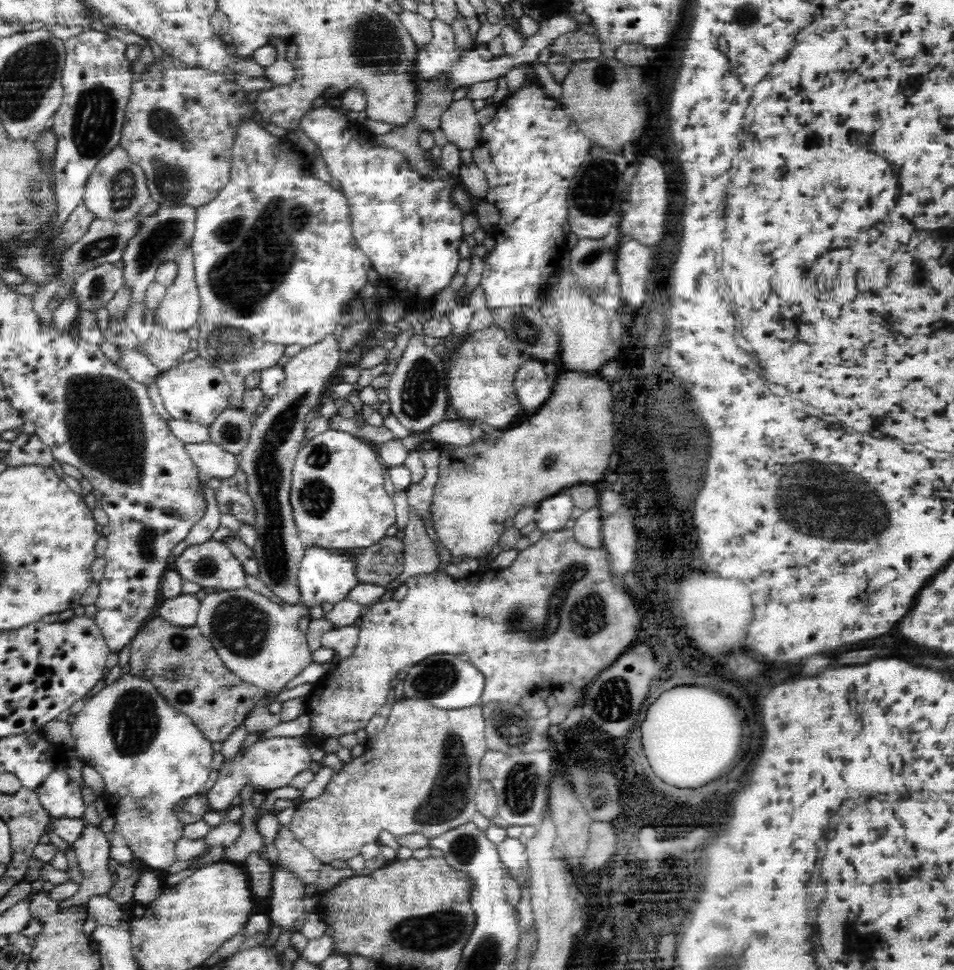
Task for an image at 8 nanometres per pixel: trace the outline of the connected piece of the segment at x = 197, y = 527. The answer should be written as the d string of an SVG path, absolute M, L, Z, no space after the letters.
M207 481L206 489L204 490L204 499L206 501L206 512L204 516L200 517L200 520L188 530L185 541L187 545L201 544L205 541L212 539L212 535L219 528L220 512L217 508L217 502L215 498L215 490L209 487Z

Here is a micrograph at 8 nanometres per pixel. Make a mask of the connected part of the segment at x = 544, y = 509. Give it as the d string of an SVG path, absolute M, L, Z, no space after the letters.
M565 491L545 498L536 506L534 522L543 533L556 532L564 529L570 520L573 507L571 496Z

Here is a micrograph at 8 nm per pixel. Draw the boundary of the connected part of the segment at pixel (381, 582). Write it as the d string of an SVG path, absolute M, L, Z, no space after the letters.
M385 536L366 548L352 548L356 562L356 578L360 584L385 587L403 570L404 545L399 536Z

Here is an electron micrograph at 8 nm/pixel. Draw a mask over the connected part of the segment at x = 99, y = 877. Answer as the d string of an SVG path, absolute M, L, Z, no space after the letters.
M84 816L80 820L85 822L85 828L72 845L75 848L83 880L72 897L57 902L60 911L88 902L92 896L106 895L115 883L108 871L109 840L92 821L88 821Z

